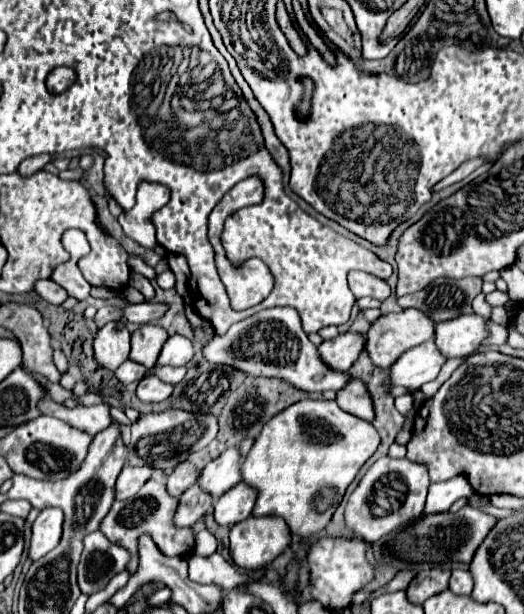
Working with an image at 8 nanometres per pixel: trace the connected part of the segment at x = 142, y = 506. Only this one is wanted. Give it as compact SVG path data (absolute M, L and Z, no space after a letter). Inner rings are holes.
M153 477L151 481L147 481L147 485L143 485L143 489L127 501L115 501L113 507L109 509L109 513L105 515L105 519L101 521L101 533L115 545L121 545L129 551L131 559L127 565L127 571L133 575L137 571L139 565L139 537L141 535L149 535L153 539L153 543L159 547L159 551L167 557L185 557L189 553L193 553L195 547L195 533L193 529L181 529L175 527L173 517L177 511L179 499L171 497L165 489L165 481Z

